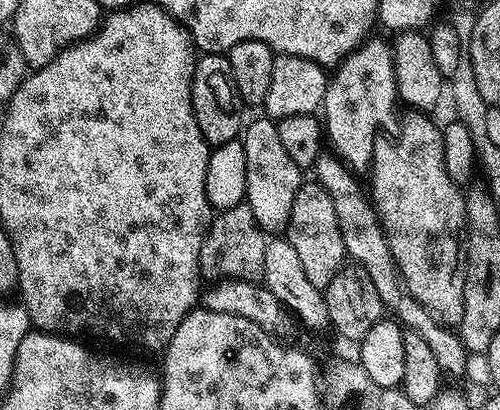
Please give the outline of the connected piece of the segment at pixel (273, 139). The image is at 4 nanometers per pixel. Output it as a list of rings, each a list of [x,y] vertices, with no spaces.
[[[262,119],[251,120],[248,124],[246,121],[241,132],[245,150],[245,203],[249,210],[253,210],[253,218],[257,218],[257,226],[264,234],[283,234],[286,233],[287,223],[293,214],[293,198],[297,198],[297,190],[305,182],[305,176],[295,165],[293,158],[289,158],[285,146],[281,146],[276,121]]]

